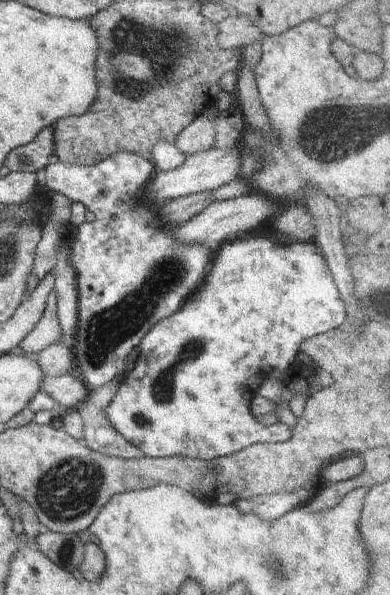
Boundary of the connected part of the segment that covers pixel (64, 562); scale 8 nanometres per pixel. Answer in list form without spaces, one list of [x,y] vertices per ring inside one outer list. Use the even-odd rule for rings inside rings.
[[[39,532],[34,547],[62,570],[72,573],[83,562],[83,542],[77,533]]]

